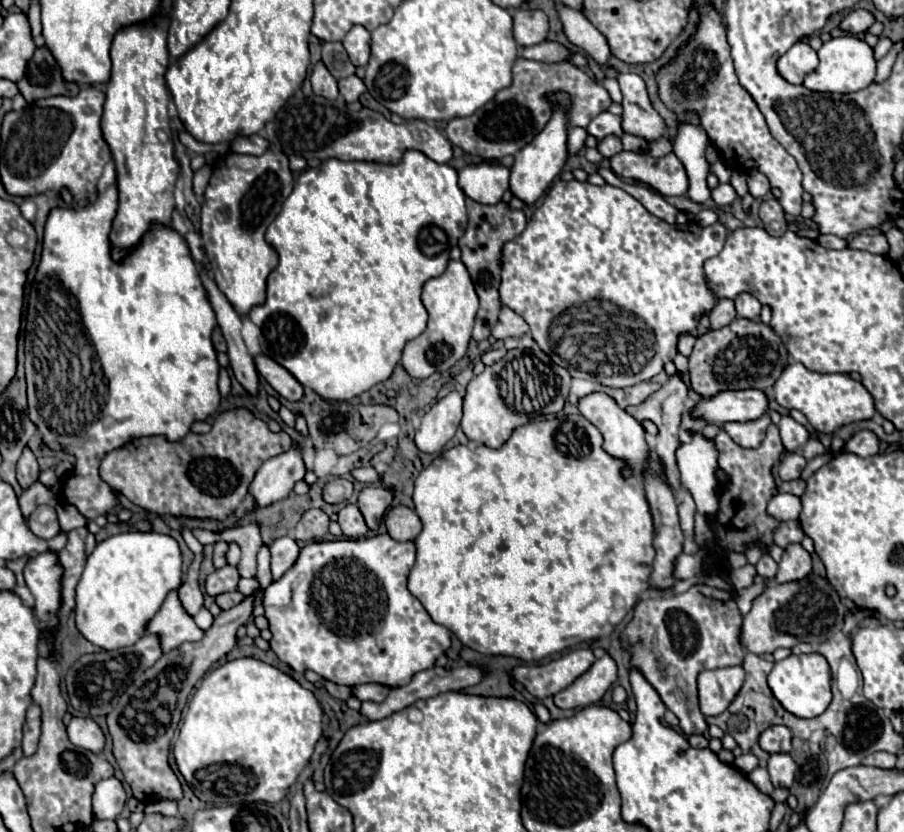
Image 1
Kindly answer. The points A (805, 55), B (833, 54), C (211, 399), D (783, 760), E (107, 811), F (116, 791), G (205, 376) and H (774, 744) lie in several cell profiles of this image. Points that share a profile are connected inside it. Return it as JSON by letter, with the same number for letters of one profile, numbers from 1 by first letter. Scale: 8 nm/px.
{"A":1,"B":2,"C":3,"D":4,"E":5,"F":5,"G":3,"H":6}

